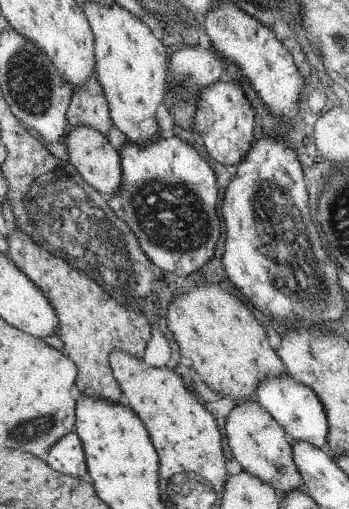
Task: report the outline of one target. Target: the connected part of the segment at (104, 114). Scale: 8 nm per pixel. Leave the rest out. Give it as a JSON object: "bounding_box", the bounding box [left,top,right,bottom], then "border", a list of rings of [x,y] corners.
{"bounding_box":[65,74,113,134],"border":[[[94,74],[73,90],[65,115],[69,128],[82,124],[107,134],[113,122],[102,87]]]}

